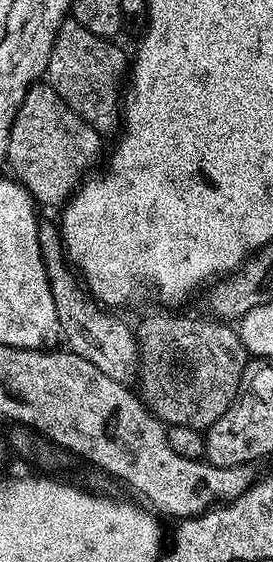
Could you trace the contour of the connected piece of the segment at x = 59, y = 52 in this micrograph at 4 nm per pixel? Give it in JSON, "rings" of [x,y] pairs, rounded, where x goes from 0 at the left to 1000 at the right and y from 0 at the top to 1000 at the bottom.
{"rings":[[[245,36],[227,41],[223,50],[205,57],[190,100],[176,107],[176,121],[165,128],[176,149],[227,173],[234,185],[249,185],[249,192],[264,192],[264,199],[289,203],[333,228],[363,235],[403,231],[414,224],[421,230],[440,217],[432,144],[443,139],[451,144],[465,137],[469,103],[462,110],[458,93],[425,77],[429,73],[322,57],[322,50],[308,50],[289,39]]]}

